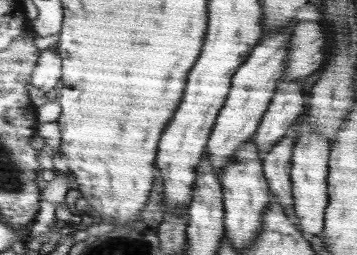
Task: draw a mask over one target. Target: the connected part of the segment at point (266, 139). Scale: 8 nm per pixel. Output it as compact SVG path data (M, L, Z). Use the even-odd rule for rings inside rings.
M279 80L273 99L269 103L257 132L251 141L257 146L261 160L271 150L287 129L308 112L303 100L303 81L283 82Z

